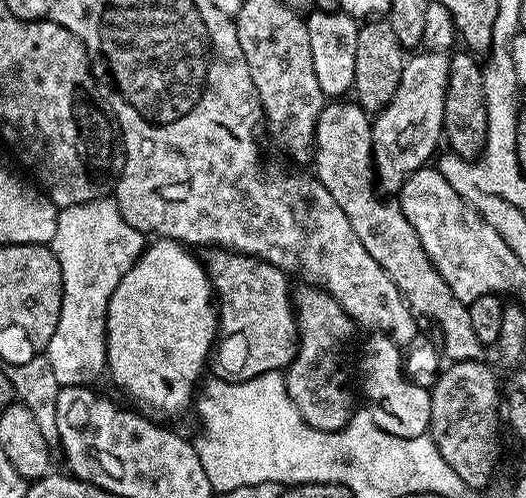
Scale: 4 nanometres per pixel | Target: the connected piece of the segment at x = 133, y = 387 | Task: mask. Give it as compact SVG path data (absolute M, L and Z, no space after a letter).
M155 239L138 257L138 261L128 270L128 274L124 274L124 278L120 278L120 286L116 286L116 290L112 294L112 298L108 302L108 310L106 311L106 367L108 376L131 396L138 404L143 404L146 408L151 408L154 412L178 412L190 400L190 395L194 392L194 383L198 380L198 375L202 372L202 367L207 367L208 361L212 356L212 349L216 343L218 335L218 310L216 307L216 297L214 289L210 283L209 276L201 259L198 260L193 256L191 249L187 245L179 244L176 240Z

